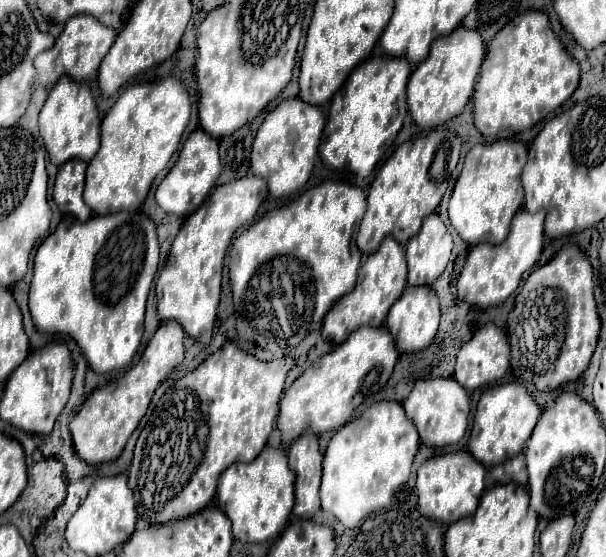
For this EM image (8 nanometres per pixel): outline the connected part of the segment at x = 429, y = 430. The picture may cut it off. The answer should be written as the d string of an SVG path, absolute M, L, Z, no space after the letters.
M430 378L430 380L418 380L408 394L408 398L402 402L406 416L416 424L422 444L426 446L450 446L458 444L458 440L464 436L468 428L468 414L470 414L470 398L466 390L454 380L454 378Z

